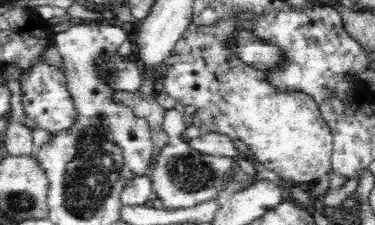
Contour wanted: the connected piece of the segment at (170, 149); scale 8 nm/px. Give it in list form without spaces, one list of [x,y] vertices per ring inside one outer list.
[[[167,109],[162,122],[162,128],[167,134],[167,143],[157,153],[157,157],[148,167],[152,188],[157,197],[161,199],[164,208],[181,208],[198,206],[200,203],[217,200],[217,191],[221,189],[221,181],[225,181],[225,173],[235,167],[234,157],[215,157],[205,155],[195,151],[189,143],[181,139],[181,134],[185,131],[185,121],[183,112],[177,109]]]

